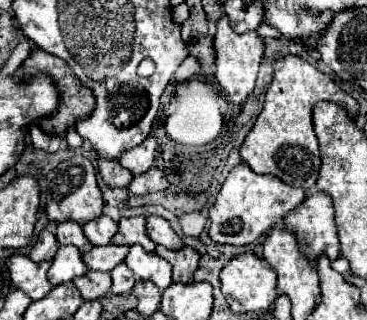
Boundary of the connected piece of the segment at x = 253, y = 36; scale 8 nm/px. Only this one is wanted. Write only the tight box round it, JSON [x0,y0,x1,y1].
[214,17,264,105]

